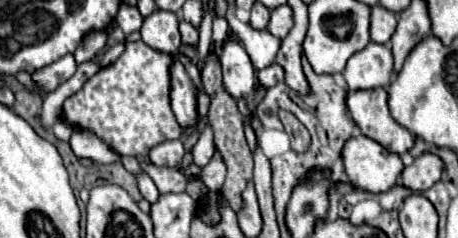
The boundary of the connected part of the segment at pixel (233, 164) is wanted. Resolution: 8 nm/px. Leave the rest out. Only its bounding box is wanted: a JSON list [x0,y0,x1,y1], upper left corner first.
[201,54,253,212]

